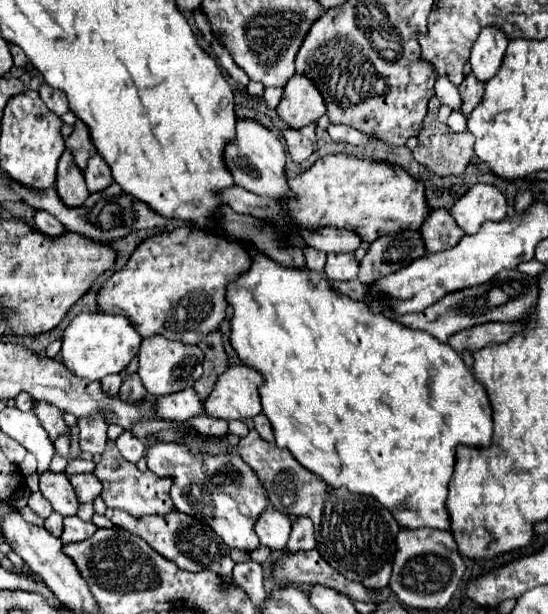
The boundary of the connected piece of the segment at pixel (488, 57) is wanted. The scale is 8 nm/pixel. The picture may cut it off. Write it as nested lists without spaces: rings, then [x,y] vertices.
[[[484,27],[484,31],[480,31],[470,53],[472,73],[480,81],[488,81],[492,75],[496,75],[506,45],[508,45],[508,35],[504,35],[504,31],[500,31],[498,27]]]

